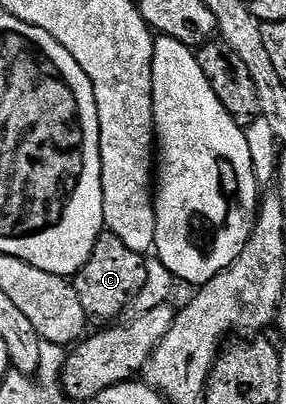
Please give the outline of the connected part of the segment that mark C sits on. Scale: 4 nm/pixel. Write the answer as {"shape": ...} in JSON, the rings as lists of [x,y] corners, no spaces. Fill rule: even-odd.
{"shape":[[[104,232],[100,234],[83,269],[74,275],[73,285],[88,319],[100,318],[107,322],[110,318],[117,317],[130,302],[134,303],[147,289],[147,258],[133,252],[133,248],[117,240],[115,234]]]}

